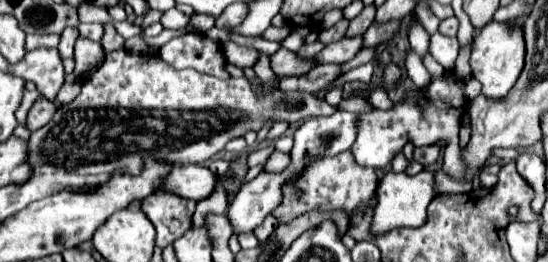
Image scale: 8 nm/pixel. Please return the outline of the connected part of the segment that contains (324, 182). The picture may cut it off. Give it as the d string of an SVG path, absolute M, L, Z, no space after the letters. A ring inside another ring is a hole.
M349 150L341 152L333 158L321 158L321 162L313 162L313 166L307 166L305 170L309 170L309 174L305 174L305 178L301 178L301 182L293 182L293 186L285 186L285 194L283 194L285 202L281 202L281 206L273 212L273 216L277 216L277 220L281 224L297 218L297 214L301 214L301 212L305 214L305 210L313 210L313 208L321 208L321 210L343 208L351 214L353 208L367 202L377 188L375 170L359 166Z

